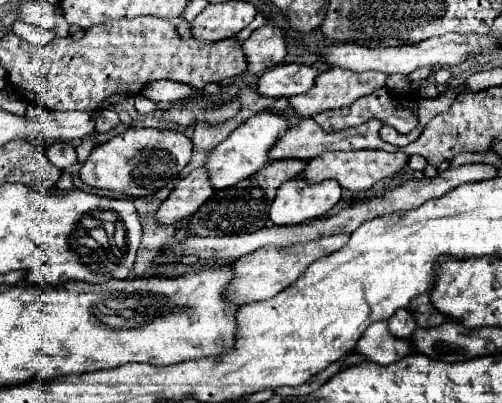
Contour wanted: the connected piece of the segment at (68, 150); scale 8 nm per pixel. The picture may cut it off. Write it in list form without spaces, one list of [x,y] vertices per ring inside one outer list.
[[[57,141],[47,149],[47,157],[49,161],[59,167],[59,169],[67,169],[73,163],[77,163],[77,153],[75,153],[75,145],[69,141]]]

